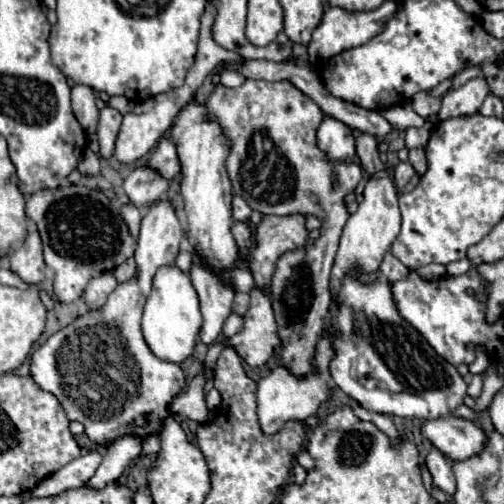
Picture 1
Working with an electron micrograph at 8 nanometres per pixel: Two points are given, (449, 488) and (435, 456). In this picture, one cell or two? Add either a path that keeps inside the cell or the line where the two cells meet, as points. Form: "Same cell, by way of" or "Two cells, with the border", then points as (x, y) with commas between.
Same cell, by way of (443, 472)

